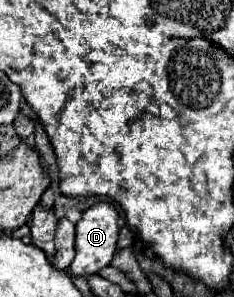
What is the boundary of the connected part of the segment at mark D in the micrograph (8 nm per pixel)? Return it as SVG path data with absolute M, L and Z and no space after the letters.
M97 203L95 207L87 209L81 221L75 225L75 259L69 265L67 273L71 277L89 277L105 269L115 251L117 251L117 235L119 235L119 213L111 203Z

